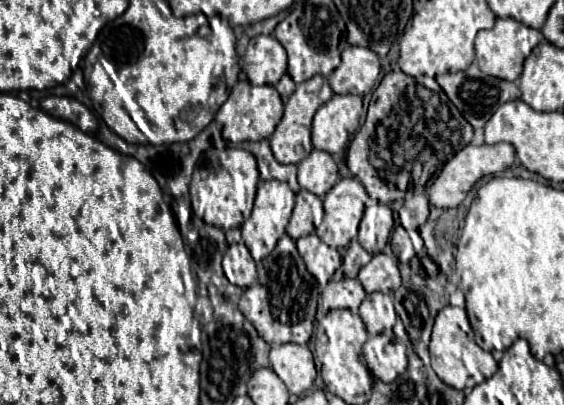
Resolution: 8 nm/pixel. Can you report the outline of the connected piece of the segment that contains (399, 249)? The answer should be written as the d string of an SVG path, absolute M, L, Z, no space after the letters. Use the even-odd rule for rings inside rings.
M401 225L395 227L395 231L391 235L391 249L393 249L393 253L397 255L397 259L401 263L407 263L415 255L415 249L411 245L411 239L409 239L407 231Z

